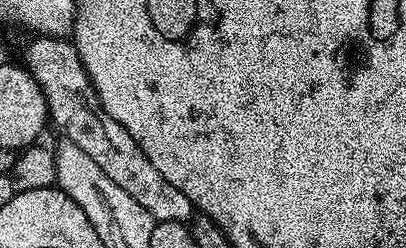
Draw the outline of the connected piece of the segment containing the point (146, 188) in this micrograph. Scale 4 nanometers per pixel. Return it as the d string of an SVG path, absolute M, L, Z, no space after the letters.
M36 35L28 42L23 60L27 71L45 94L50 123L56 124L67 135L64 136L66 143L81 146L81 150L85 150L85 154L89 154L89 158L93 158L93 162L97 162L97 166L101 166L109 178L119 180L117 186L121 186L121 190L125 190L125 194L129 194L129 198L134 198L140 206L145 206L145 210L149 210L157 222L187 222L192 219L191 200L185 198L185 194L177 190L173 182L165 182L149 158L145 158L141 146L129 138L129 130L105 114L97 98L97 90L93 90L89 74L70 39Z

